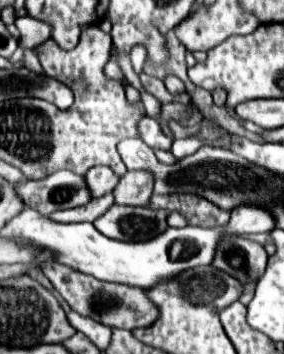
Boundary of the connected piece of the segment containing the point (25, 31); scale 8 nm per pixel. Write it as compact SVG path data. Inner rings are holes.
M32 16L16 18L16 26L20 30L20 42L26 48L36 48L38 44L46 42L52 36L52 26L48 22L36 20Z

